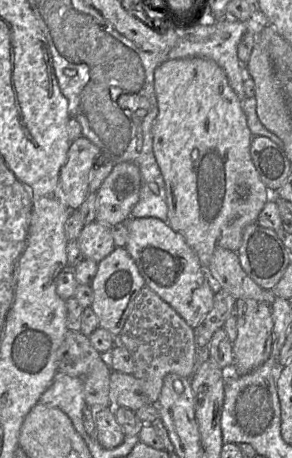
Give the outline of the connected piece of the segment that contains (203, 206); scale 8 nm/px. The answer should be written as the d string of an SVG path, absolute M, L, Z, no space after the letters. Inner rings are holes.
M200 57L167 60L161 63L154 71L154 90L158 114L152 126L152 143L153 153L165 184L167 223L175 232L183 236L184 240L198 256L201 266L207 273L209 262L216 248L221 247L234 252L238 251L242 242L244 228L256 223L265 204L269 199L273 199L273 193L261 181L252 162L250 146L253 135L248 128L241 101L230 87L224 71L214 61Z

